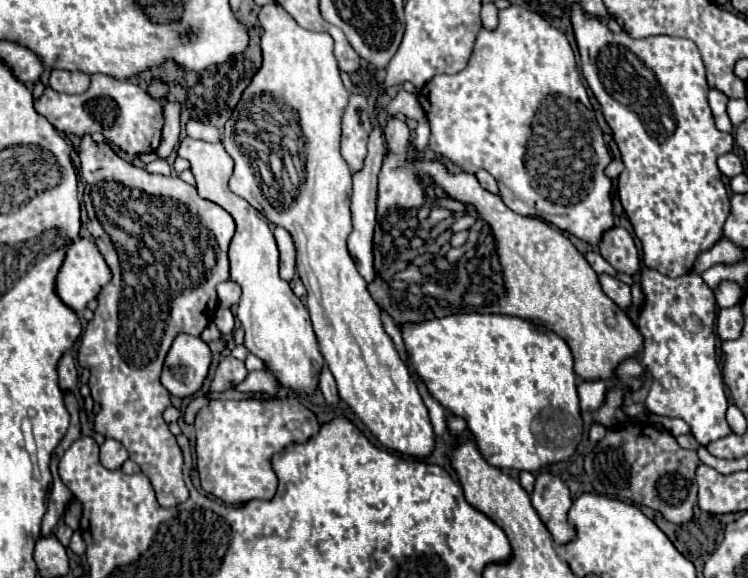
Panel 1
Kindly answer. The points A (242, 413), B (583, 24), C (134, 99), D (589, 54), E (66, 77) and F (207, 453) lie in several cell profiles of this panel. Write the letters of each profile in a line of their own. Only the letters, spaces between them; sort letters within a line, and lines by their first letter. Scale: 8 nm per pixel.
A F
B D
C
E

